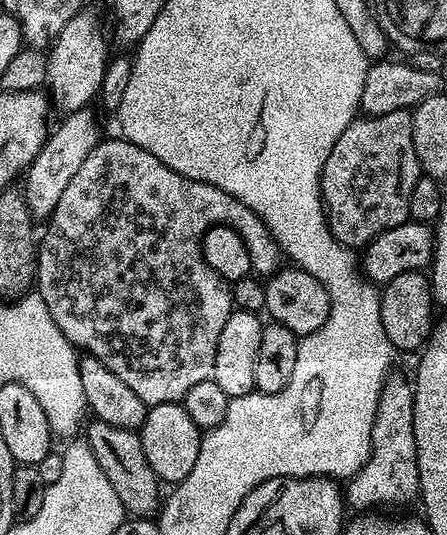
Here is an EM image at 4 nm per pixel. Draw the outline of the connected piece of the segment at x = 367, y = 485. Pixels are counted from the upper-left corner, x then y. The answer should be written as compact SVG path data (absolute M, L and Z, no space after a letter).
M389 376L384 382L378 411L374 419L372 432L372 450L370 459L360 468L356 476L351 478L346 485L346 501L358 511L372 511L375 505L404 505L407 501L415 502L420 491L420 476L418 475L418 455L416 454L416 440L414 439L414 389L404 377Z

